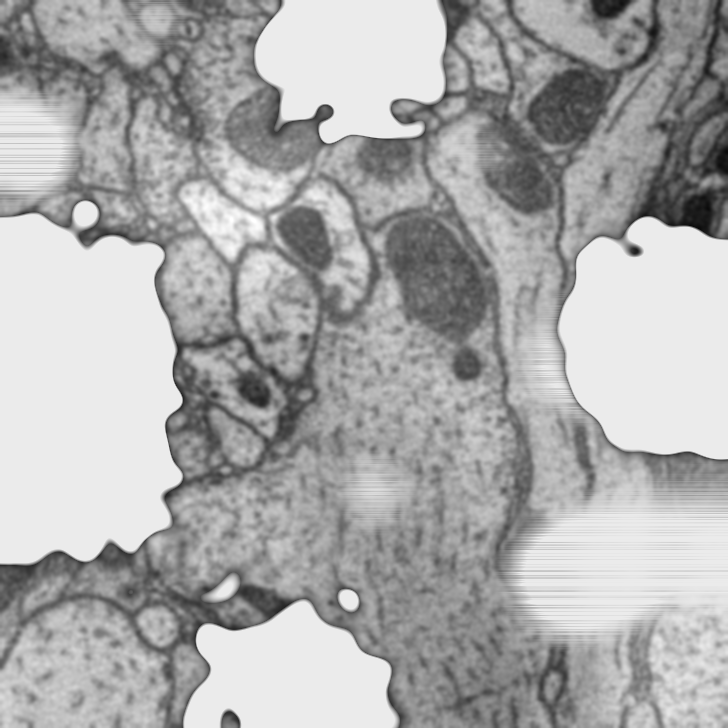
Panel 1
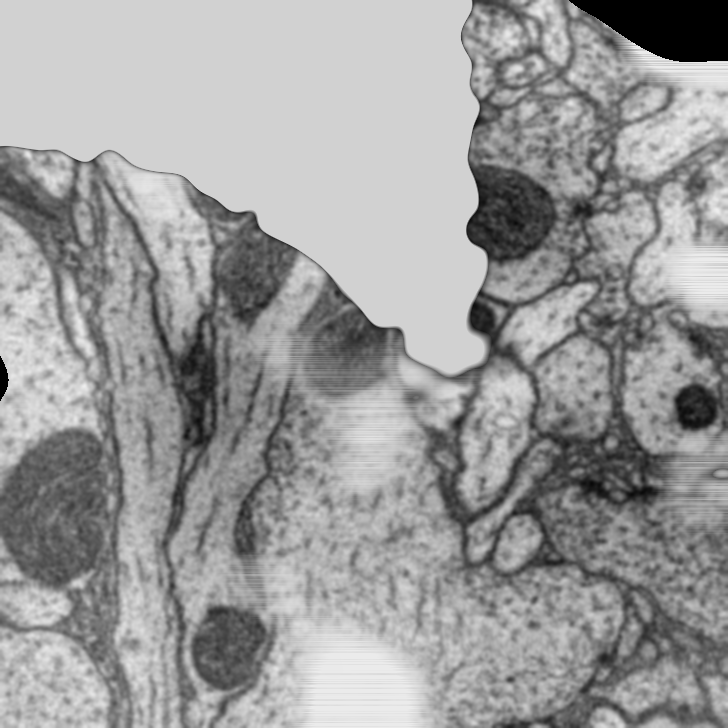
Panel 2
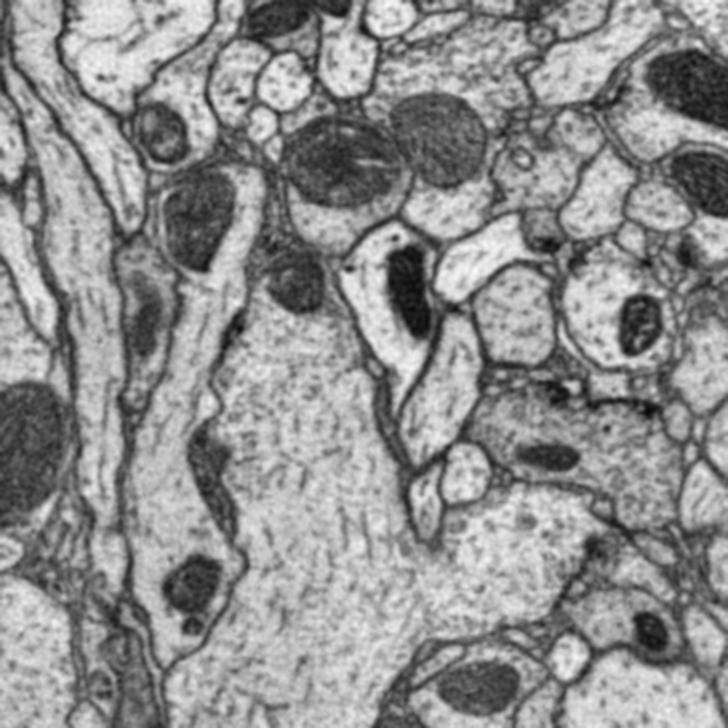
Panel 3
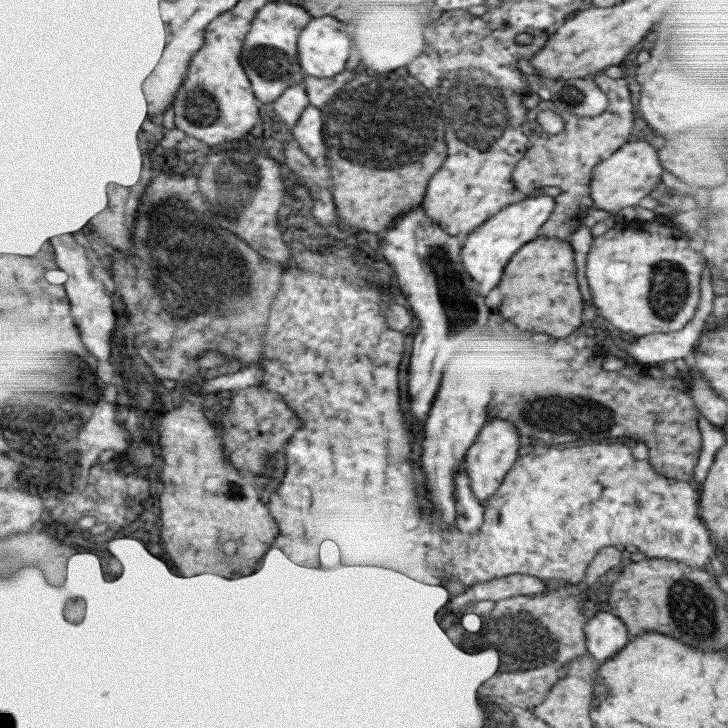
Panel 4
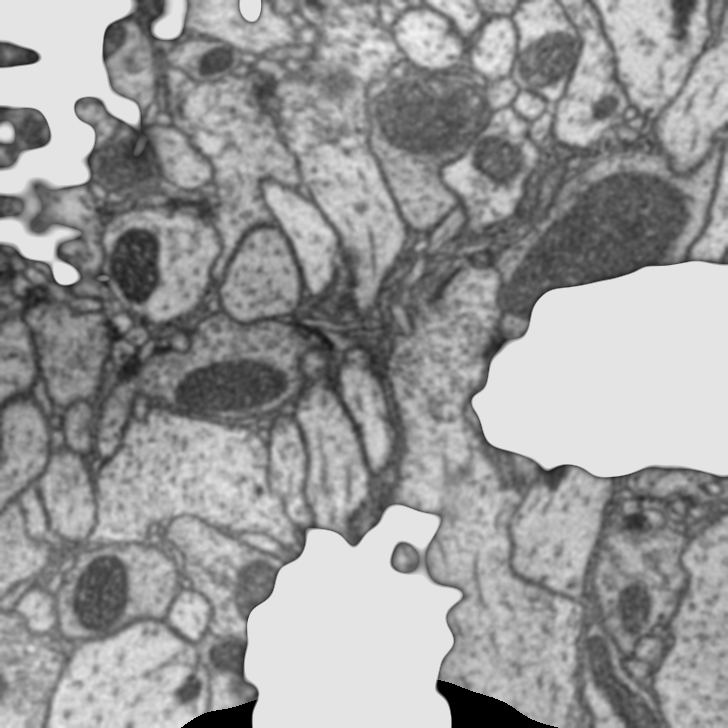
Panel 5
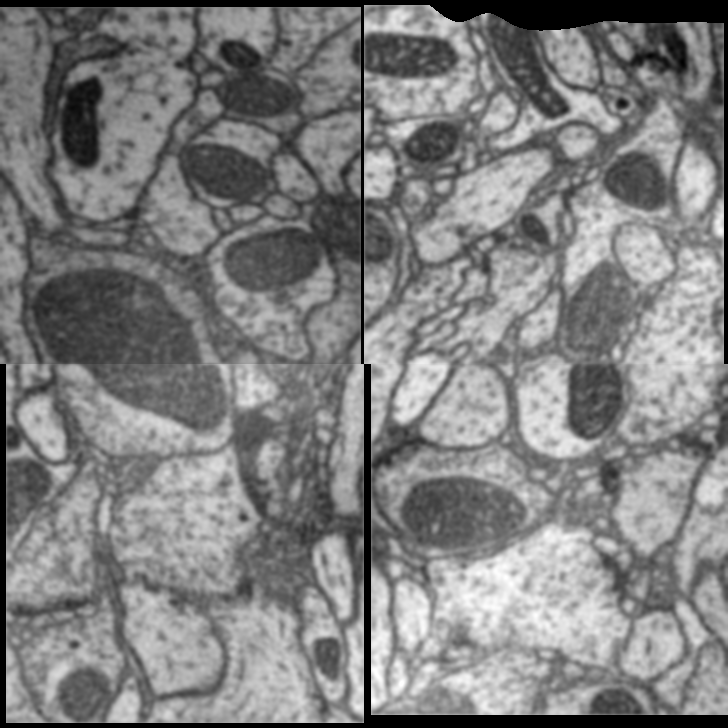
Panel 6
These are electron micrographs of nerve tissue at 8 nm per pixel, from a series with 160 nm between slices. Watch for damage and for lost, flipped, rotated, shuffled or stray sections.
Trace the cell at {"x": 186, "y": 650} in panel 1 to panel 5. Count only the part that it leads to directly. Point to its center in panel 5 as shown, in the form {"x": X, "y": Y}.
{"x": 237, "y": 672}

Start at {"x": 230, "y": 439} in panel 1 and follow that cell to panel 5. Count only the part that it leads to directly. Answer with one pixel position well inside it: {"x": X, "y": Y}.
{"x": 286, "y": 468}

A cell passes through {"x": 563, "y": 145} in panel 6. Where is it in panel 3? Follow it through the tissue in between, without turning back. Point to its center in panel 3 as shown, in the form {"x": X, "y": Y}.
{"x": 587, "y": 12}

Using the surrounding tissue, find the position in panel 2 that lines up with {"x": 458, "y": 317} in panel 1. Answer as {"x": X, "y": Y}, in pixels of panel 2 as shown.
{"x": 318, "y": 389}

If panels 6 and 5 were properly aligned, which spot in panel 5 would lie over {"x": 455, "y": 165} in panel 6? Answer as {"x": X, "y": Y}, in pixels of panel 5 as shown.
{"x": 321, "y": 10}

